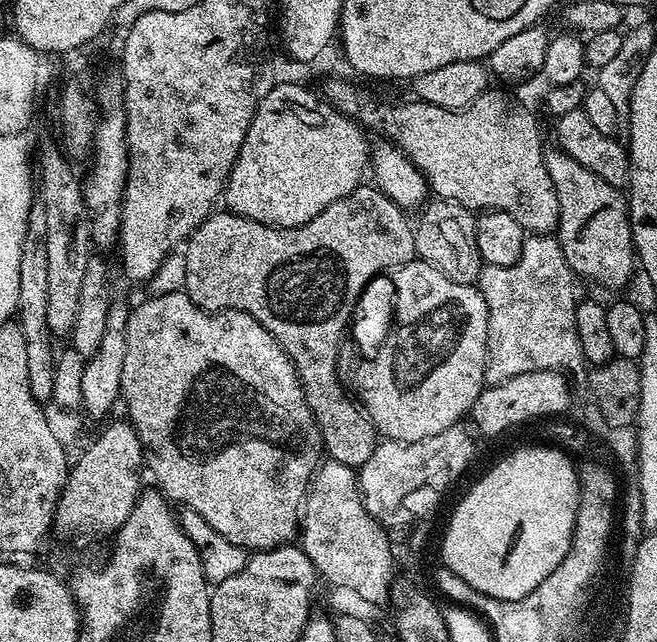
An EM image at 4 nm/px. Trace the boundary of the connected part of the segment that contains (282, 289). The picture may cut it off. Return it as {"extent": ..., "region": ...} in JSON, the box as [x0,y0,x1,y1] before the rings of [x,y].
{"extent":[182,186,416,470],"region":[[[361,186],[346,194],[346,198],[338,198],[338,202],[326,206],[318,218],[310,218],[310,222],[297,228],[272,228],[227,210],[213,211],[192,231],[186,241],[188,249],[182,252],[186,258],[183,291],[205,312],[245,312],[274,334],[300,376],[304,397],[324,439],[327,459],[357,470],[374,454],[378,433],[367,412],[342,383],[338,371],[342,360],[340,339],[345,339],[363,288],[376,276],[395,270],[401,264],[411,264],[416,256],[414,224],[404,216],[407,216],[405,211],[379,188]]]}

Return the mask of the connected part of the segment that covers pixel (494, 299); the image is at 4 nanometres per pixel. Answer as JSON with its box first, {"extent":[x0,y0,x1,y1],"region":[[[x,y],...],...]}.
{"extent":[478,235,586,385],"region":[[[529,235],[525,239],[518,262],[514,262],[514,266],[484,266],[480,270],[480,279],[478,287],[482,298],[486,302],[486,310],[488,311],[488,357],[486,358],[486,370],[484,371],[484,379],[489,385],[500,384],[504,380],[514,378],[518,374],[530,374],[538,370],[550,370],[551,372],[559,372],[563,370],[565,373],[585,371],[586,361],[580,343],[578,342],[578,334],[576,333],[576,306],[578,303],[578,295],[576,296],[576,288],[572,285],[574,275],[570,266],[563,257],[562,246],[555,235],[538,236]]]}

